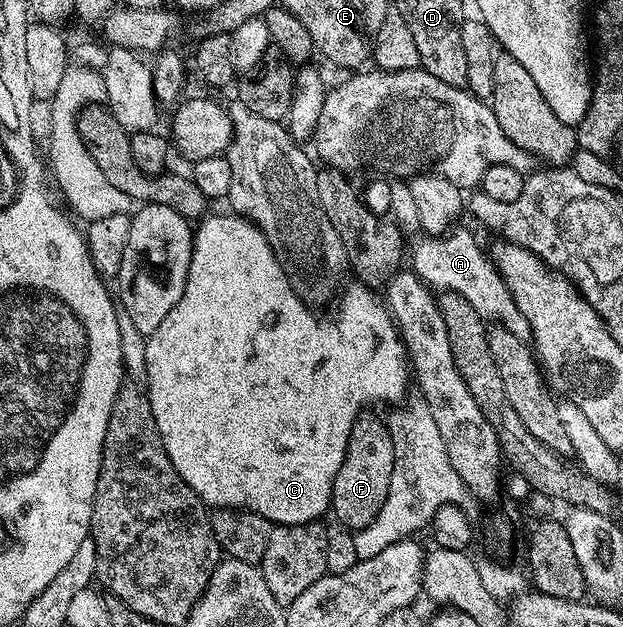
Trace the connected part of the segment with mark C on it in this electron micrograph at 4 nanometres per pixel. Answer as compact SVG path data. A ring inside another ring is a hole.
M228 215L229 217L212 217L206 216L204 220L196 226L193 234L193 254L191 255L191 267L187 275L187 283L183 287L183 295L179 295L179 303L175 303L175 307L171 307L171 311L167 311L167 319L163 319L163 323L159 323L159 327L155 327L155 331L148 334L145 342L145 350L147 351L147 399L151 403L151 415L155 415L155 427L159 427L159 435L163 439L163 447L169 456L169 462L175 467L175 471L179 471L179 475L183 479L183 483L187 483L195 491L195 495L199 495L206 506L213 509L246 509L252 513L263 515L263 519L267 519L273 525L298 525L299 523L307 523L308 521L316 521L324 518L327 513L327 502L333 495L333 480L339 471L339 467L345 458L347 451L347 443L351 435L351 427L357 422L358 417L362 416L363 411L368 405L377 405L380 401L397 401L405 391L405 384L410 384L411 369L407 364L407 354L405 344L401 341L401 335L397 332L397 326L393 324L393 319L389 315L389 310L385 307L385 302L380 296L377 297L372 288L360 283L349 285L345 289L345 294L341 298L338 296L337 301L337 318L332 321L329 317L320 317L317 313L312 313L310 306L306 304L300 293L293 288L293 284L289 282L289 277L283 271L283 267L279 267L279 259L275 259L275 251L271 251L271 243L267 243L267 239L263 235L263 231L259 231L259 227L253 222L240 215Z

